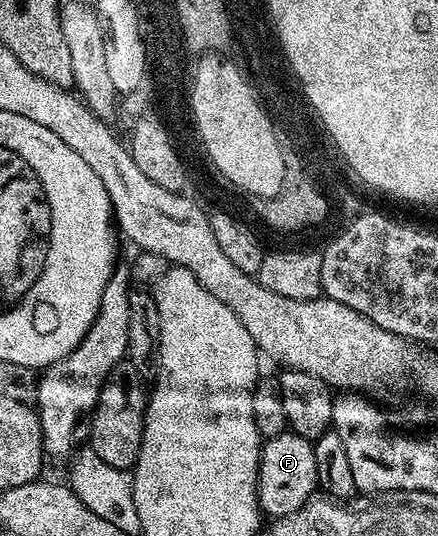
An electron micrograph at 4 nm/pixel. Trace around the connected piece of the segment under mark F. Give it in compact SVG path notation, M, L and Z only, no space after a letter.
M286 431L268 438L261 446L261 462L257 472L257 498L266 518L276 519L299 511L318 492L313 442L298 433Z

